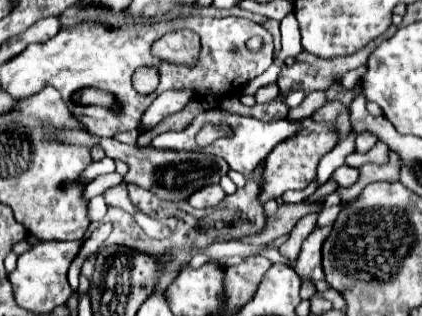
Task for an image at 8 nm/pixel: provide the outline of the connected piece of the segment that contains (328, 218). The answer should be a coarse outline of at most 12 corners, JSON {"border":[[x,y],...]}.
{"border":[[349,202],[321,211],[316,228],[332,225],[341,208]]}

